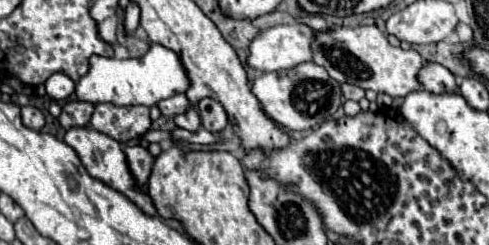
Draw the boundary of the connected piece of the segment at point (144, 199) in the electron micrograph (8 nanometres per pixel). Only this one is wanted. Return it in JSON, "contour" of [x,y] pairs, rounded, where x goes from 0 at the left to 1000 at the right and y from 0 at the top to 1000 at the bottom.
{"contour":[[[145,522],[145,531],[137,531],[133,580],[162,629],[162,645],[166,645],[174,694],[186,710],[186,727],[194,727],[194,735],[235,767],[252,800],[260,800],[301,882],[321,882],[317,833],[309,824],[309,800],[301,792],[301,776],[292,776],[288,759],[276,759],[276,727],[268,727],[268,694],[260,694],[260,637],[252,629],[243,580],[235,580],[231,563],[219,563],[219,547],[202,547],[198,531],[186,531],[186,522]]]}

